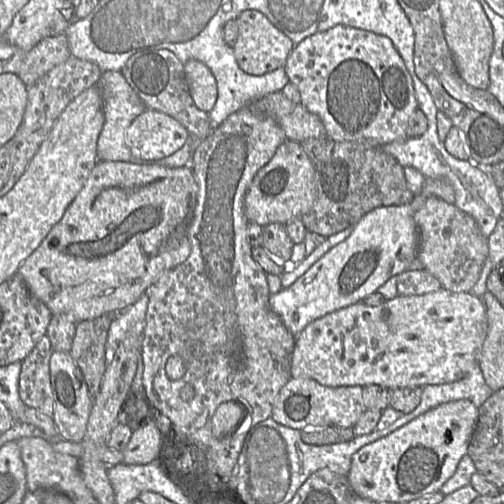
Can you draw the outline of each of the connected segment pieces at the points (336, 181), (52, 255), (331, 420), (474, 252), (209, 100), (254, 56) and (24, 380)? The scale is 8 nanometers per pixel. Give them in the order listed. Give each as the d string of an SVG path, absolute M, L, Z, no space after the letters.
M327 136L312 138L299 143L308 155L316 171L316 198L311 209L301 217L306 229L312 233L317 233L324 237L331 236L348 227L354 227L367 212L376 207L404 205L406 203L409 203L414 197L413 192L411 192L407 186L404 175L404 167L391 154L385 152L382 146L369 144L367 141L336 141Z
M97 161L62 218L21 263L17 274L52 314L65 314L75 322L118 314L135 303L161 275L188 258L188 228L196 202L197 183L191 165L170 168L158 162Z
M291 377L280 389L270 417L283 426L297 430L352 427L366 410L362 386L328 387L310 378Z
M428 197L415 213L418 229L417 263L435 276L441 288L451 292L469 292L477 282L488 257L487 238L472 216L436 197Z
M190 59L183 65L186 82L195 105L209 112L217 99L217 82L211 70L201 61Z
M248 9L237 18L239 32L233 46L239 67L250 75L264 75L283 67L295 47L293 41L278 30L260 11Z
M46 334L21 362L19 396L31 408L52 416L53 393L50 382L50 357L53 352Z

